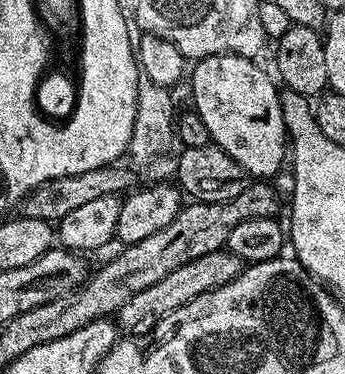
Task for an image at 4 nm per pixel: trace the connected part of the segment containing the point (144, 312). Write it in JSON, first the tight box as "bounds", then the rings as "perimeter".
{"bounds":[116,250,243,336],"perimeter":[[[225,250],[204,254],[204,258],[194,258],[192,262],[186,262],[179,269],[172,270],[172,274],[168,274],[160,282],[148,286],[148,290],[134,294],[124,306],[120,306],[116,314],[117,327],[126,334],[150,336],[154,327],[164,318],[168,318],[168,314],[180,310],[180,306],[200,298],[205,292],[211,292],[220,286],[228,286],[228,282],[232,282],[241,274],[243,267],[243,261]]]}

